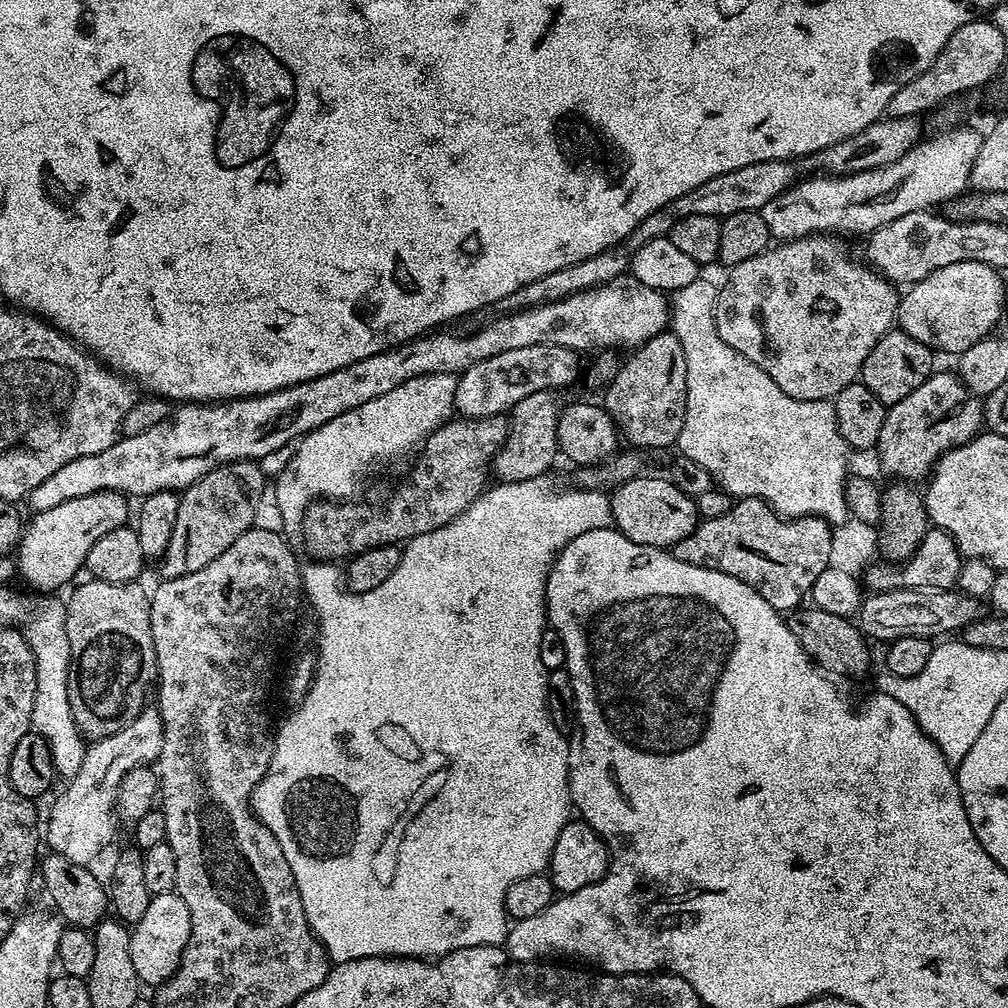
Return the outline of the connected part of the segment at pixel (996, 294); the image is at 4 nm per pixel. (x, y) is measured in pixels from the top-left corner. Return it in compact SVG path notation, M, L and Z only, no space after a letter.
M954 262L950 266L942 266L942 270L934 270L934 274L926 274L926 278L911 285L905 291L908 293L900 296L900 304L896 308L899 331L910 334L910 338L928 345L937 353L959 354L970 350L970 346L993 335L1001 323L999 320L1000 311L1004 308L1004 280L1000 276L1003 275L997 269L982 262Z

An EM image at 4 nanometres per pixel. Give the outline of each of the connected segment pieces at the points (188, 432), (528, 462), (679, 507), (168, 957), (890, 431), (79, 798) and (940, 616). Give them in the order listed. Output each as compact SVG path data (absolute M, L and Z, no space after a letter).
M625 274L596 288L575 292L549 304L508 310L500 315L504 316L490 321L485 328L480 328L469 336L455 336L454 333L448 332L452 330L436 330L431 334L418 336L401 347L392 348L389 352L362 358L362 362L342 366L330 374L322 374L313 380L286 386L270 394L243 396L241 400L181 403L171 416L158 422L158 426L150 426L150 430L142 430L142 434L121 435L120 439L114 442L114 446L102 450L102 454L86 454L82 458L74 458L74 462L66 462L66 466L54 470L54 474L50 474L46 482L34 486L34 490L26 498L26 504L32 507L33 513L37 513L50 510L61 502L70 502L70 498L82 498L86 494L94 494L102 490L122 492L129 498L143 498L155 492L183 490L189 488L193 482L202 478L210 470L223 464L232 464L236 460L263 461L263 456L272 456L279 448L299 441L315 428L326 426L330 418L338 418L338 414L346 410L354 410L354 406L363 406L364 403L370 402L370 398L378 398L402 386L402 382L410 378L435 372L464 374L472 365L486 358L494 358L494 354L502 354L506 350L522 350L526 346L535 344L566 346L578 354L584 354L587 348L592 347L596 347L596 350L621 350L620 348L635 350L669 327L670 300L657 288L646 286L630 274Z
M551 391L535 392L519 400L510 409L508 420L508 437L504 447L496 455L494 472L503 483L526 482L530 478L538 478L549 471L548 467L558 460L556 443L556 427L560 412L556 408L556 400Z
M638 474L625 484L615 485L610 499L612 523L616 531L651 548L671 549L672 545L682 542L686 534L694 531L702 519L696 509L696 500L682 494L682 490L677 490L663 475Z
M174 890L153 896L150 906L146 906L146 914L142 914L140 921L131 929L131 934L130 958L134 961L134 974L140 979L141 985L159 986L165 984L176 973L176 967L180 965L180 959L188 945L190 910L186 910L186 902L182 902L182 898Z
M933 371L918 390L906 394L902 402L891 405L885 411L878 445L880 464L892 475L889 477L897 481L923 481L936 467L941 454L970 442L981 435L984 427L981 397L975 396L955 371Z
M152 706L145 707L138 718L130 722L130 726L118 730L118 734L91 741L85 747L78 774L65 783L68 785L61 790L60 797L48 812L47 847L70 858L70 862L91 865L92 860L98 859L100 851L116 836L120 787L126 774L159 761L163 742L164 722Z
M895 588L890 592L873 592L863 597L858 613L858 627L865 637L873 636L883 642L891 642L903 636L940 638L945 634L959 633L966 625L981 620L986 615L986 608L980 604L983 603L977 597L967 596L959 590L942 588Z

